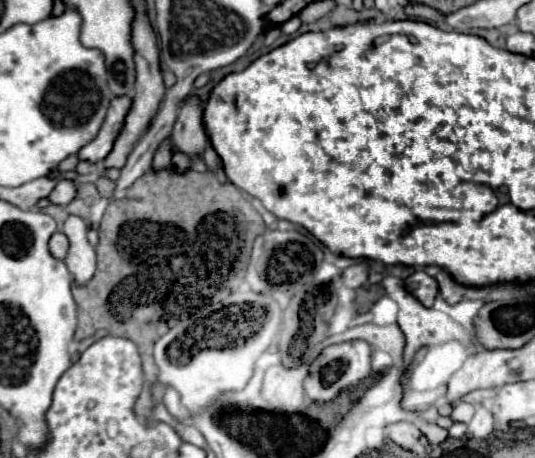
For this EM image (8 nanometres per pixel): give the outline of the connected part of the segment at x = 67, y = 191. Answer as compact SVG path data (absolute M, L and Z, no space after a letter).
M58 180L56 188L52 190L52 194L48 196L48 200L52 200L52 204L68 204L72 198L76 196L76 188L70 180Z

